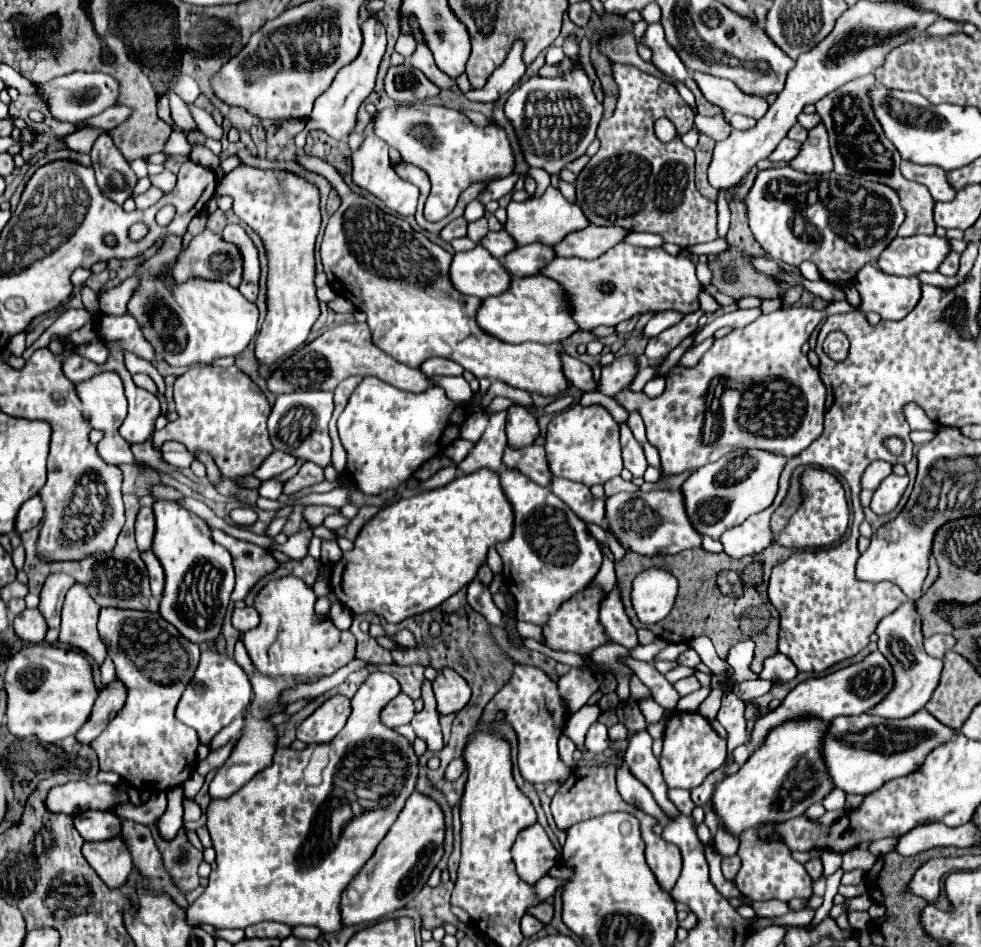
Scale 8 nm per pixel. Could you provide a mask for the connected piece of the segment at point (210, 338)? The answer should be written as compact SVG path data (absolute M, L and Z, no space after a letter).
M166 236L164 246L144 266L140 266L142 282L134 290L128 312L138 320L144 338L154 346L156 354L170 366L210 364L214 358L238 356L250 344L258 330L258 308L240 296L238 288L226 282L188 280L174 286L166 268L174 266L182 250L182 238Z

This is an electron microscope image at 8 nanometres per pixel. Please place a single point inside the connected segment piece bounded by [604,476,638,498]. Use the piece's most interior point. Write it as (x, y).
(616, 485)

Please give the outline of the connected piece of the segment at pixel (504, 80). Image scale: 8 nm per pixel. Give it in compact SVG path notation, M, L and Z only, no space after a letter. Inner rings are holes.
M516 42L504 60L504 64L492 72L486 86L482 90L468 90L466 98L472 102L496 102L502 94L506 94L526 72L526 64L522 60L524 44Z

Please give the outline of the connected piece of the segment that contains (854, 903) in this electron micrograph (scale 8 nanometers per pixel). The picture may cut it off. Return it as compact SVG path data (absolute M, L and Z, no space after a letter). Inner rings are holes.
M862 894L862 896L856 896L856 898L846 900L846 904L848 904L848 910L850 910L850 912L852 912L852 910L868 910L870 904L872 904L872 900L870 900L868 894Z

